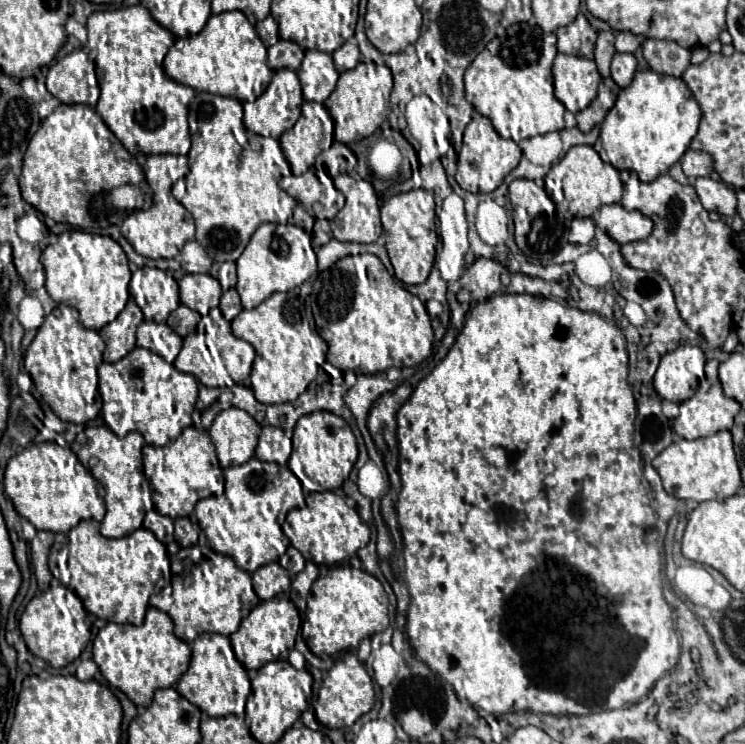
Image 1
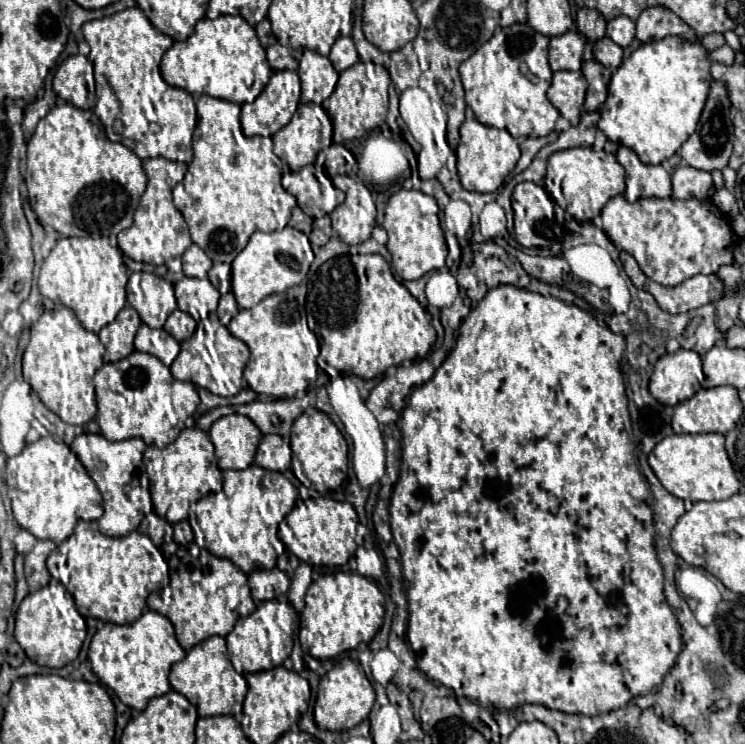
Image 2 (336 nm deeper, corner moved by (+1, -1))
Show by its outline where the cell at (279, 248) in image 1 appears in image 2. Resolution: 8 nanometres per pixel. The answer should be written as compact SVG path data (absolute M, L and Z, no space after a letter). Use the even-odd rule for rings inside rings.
M287 225L282 231L262 233L256 231L248 245L236 255L232 261L232 293L240 309L254 307L264 297L272 293L282 293L294 285L298 285L314 260L314 253L309 241L301 231Z

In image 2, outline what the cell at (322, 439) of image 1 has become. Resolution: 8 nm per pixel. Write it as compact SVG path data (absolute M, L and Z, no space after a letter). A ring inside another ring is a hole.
M304 411L291 428L291 470L302 485L320 494L334 491L346 477L348 471L348 445L332 419L318 411Z

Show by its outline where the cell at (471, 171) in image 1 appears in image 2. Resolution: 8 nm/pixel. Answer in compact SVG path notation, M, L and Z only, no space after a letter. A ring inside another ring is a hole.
M472 119L472 121L464 121L460 127L456 157L458 177L464 189L478 191L478 193L494 193L504 183L506 175L516 167L520 159L520 147L506 129L488 127Z

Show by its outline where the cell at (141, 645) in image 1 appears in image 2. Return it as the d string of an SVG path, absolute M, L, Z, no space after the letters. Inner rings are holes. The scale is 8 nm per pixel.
M144 611L142 617L130 625L106 623L92 637L88 649L88 659L98 679L106 687L110 687L124 705L136 711L144 711L146 703L152 697L166 695L166 691L170 691L168 683L170 667L182 661L184 657L186 651L176 641L172 623L156 611Z

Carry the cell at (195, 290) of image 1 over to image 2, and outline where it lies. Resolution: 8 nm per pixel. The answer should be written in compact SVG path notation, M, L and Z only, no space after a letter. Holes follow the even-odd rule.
M184 277L174 283L174 291L178 309L192 315L196 321L202 321L218 307L220 293L208 279Z

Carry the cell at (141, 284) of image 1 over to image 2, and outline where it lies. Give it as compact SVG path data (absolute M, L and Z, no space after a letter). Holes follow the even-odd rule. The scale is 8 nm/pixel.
M132 273L126 285L126 295L140 319L154 329L160 329L176 309L174 287L154 273Z

